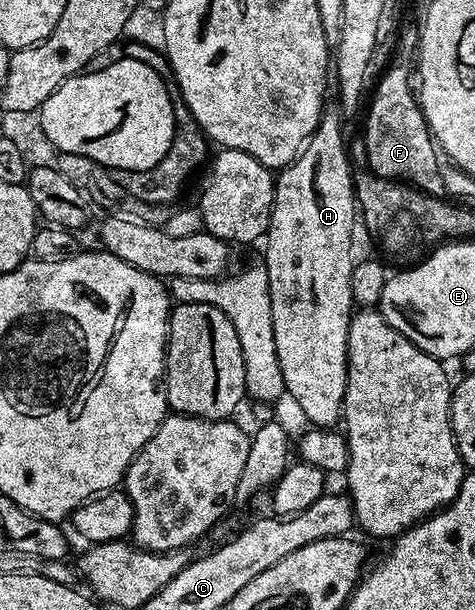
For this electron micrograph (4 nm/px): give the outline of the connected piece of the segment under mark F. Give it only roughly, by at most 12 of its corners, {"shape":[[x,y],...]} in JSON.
{"shape":[[400,60],[379,82],[366,158],[379,179],[445,195],[439,153]]}

